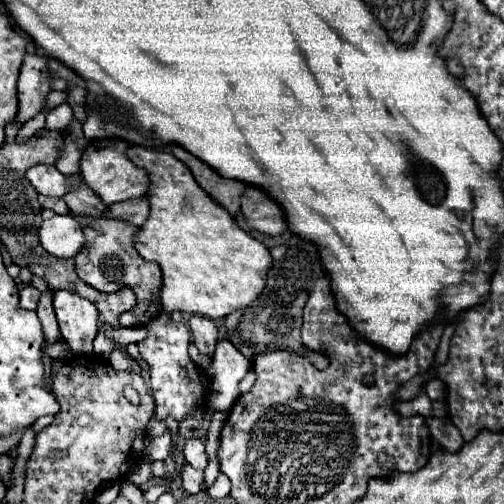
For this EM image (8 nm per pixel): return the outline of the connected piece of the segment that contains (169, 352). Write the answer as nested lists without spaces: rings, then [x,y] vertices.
[[[161,313],[155,321],[151,321],[147,327],[147,337],[137,343],[141,357],[151,367],[151,391],[155,397],[155,417],[163,421],[167,415],[175,417],[177,421],[183,421],[185,415],[195,413],[205,399],[207,391],[207,377],[201,369],[195,367],[195,363],[189,359],[187,347],[191,343],[191,335],[187,325],[181,321],[173,321],[167,313]]]

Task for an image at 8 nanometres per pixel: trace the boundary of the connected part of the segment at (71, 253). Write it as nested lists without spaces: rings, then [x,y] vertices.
[[[55,215],[39,227],[39,243],[55,257],[75,257],[85,245],[83,231],[71,215]]]

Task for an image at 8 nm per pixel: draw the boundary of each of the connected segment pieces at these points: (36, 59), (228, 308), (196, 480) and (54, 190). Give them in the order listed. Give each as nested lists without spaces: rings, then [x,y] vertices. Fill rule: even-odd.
[[[25,55],[19,83],[17,83],[19,113],[15,121],[27,123],[43,109],[45,97],[51,91],[51,81],[53,77],[47,71],[47,57]]]
[[[129,147],[127,157],[141,169],[145,169],[151,181],[147,191],[149,199],[149,217],[147,223],[135,235],[135,249],[145,261],[155,261],[161,265],[161,303],[167,313],[183,311],[193,315],[203,315],[209,319],[221,319],[233,313],[235,309],[249,307],[259,293],[263,291],[265,277],[271,269],[269,249],[249,237],[235,221],[231,221],[229,213],[217,205],[203,189],[199,189],[191,171],[175,159],[169,151],[149,151],[145,147]]]
[[[185,463],[183,471],[181,471],[181,481],[183,481],[183,489],[187,493],[191,493],[191,495],[199,493],[199,483],[203,483],[203,471]]]
[[[35,165],[27,169],[25,177],[35,187],[37,193],[51,197],[63,197],[79,183],[75,177],[65,177],[63,173],[59,173],[55,165]]]

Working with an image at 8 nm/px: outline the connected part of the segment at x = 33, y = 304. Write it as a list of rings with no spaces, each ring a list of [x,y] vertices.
[[[33,285],[21,287],[19,295],[21,295],[21,307],[23,307],[23,309],[29,309],[29,311],[35,311],[35,309],[37,309],[37,303],[39,303],[41,293],[39,293]]]

